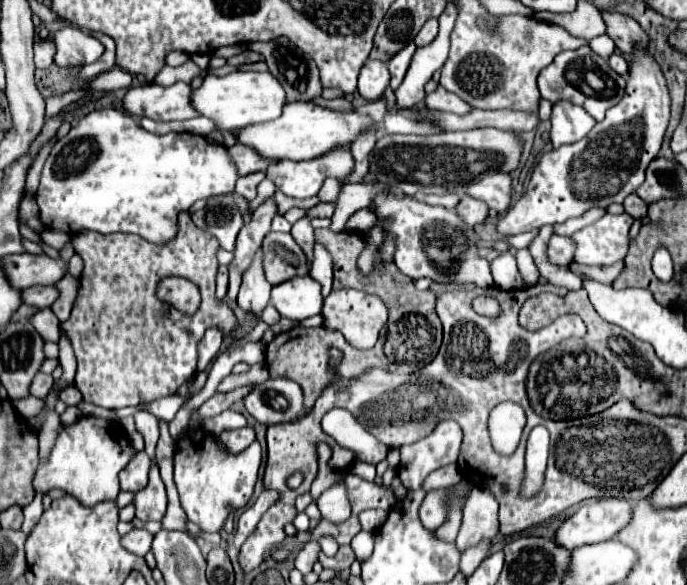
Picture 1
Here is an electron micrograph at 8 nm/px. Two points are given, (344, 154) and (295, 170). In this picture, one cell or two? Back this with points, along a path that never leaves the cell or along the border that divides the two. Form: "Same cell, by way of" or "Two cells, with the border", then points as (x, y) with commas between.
Same cell, by way of (319, 161)

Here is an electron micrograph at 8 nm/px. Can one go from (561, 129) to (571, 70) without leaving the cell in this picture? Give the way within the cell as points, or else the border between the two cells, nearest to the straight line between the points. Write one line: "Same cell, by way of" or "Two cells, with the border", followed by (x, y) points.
Two cells, with the border (553, 104), (561, 100), (568, 100), (572, 103), (575, 103), (576, 105), (581, 105), (597, 122)

